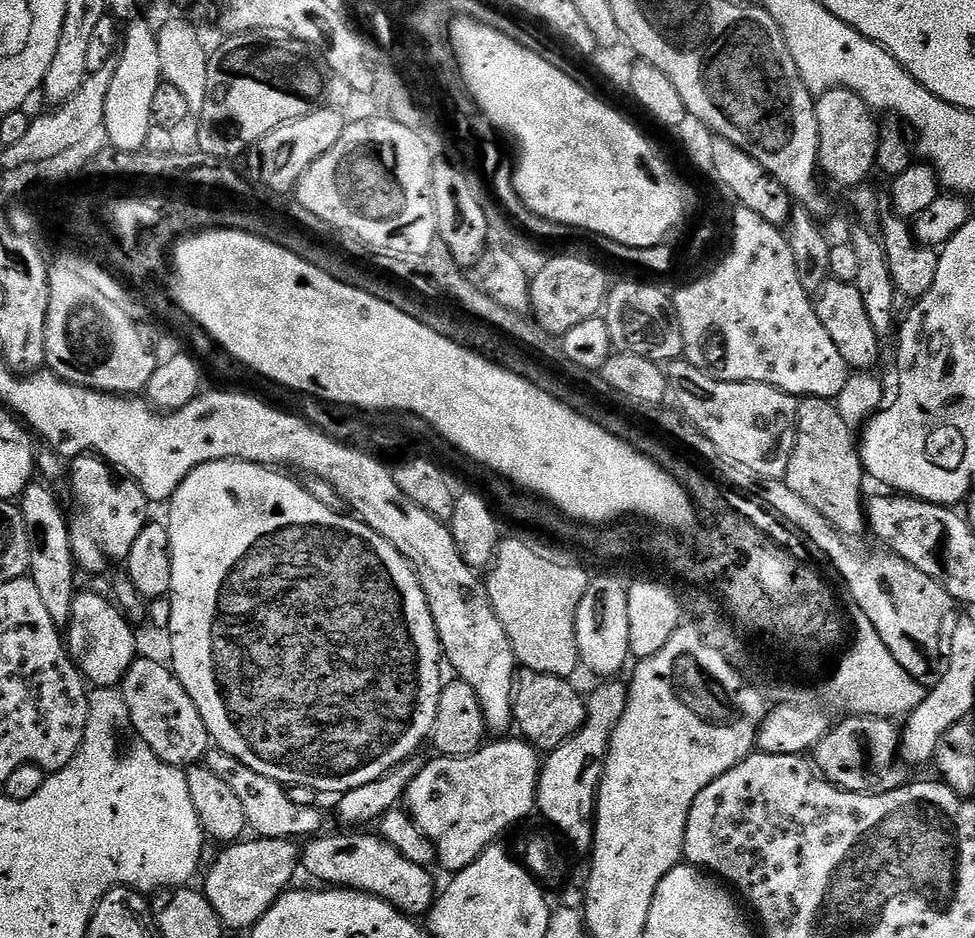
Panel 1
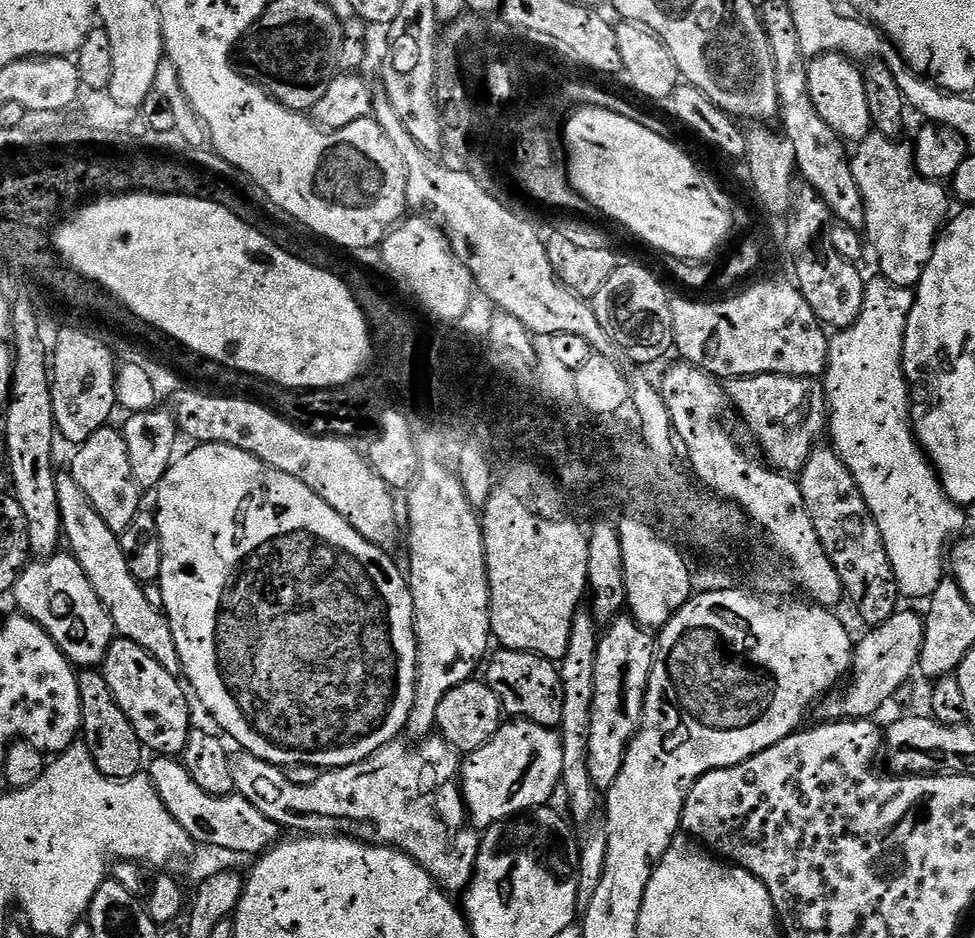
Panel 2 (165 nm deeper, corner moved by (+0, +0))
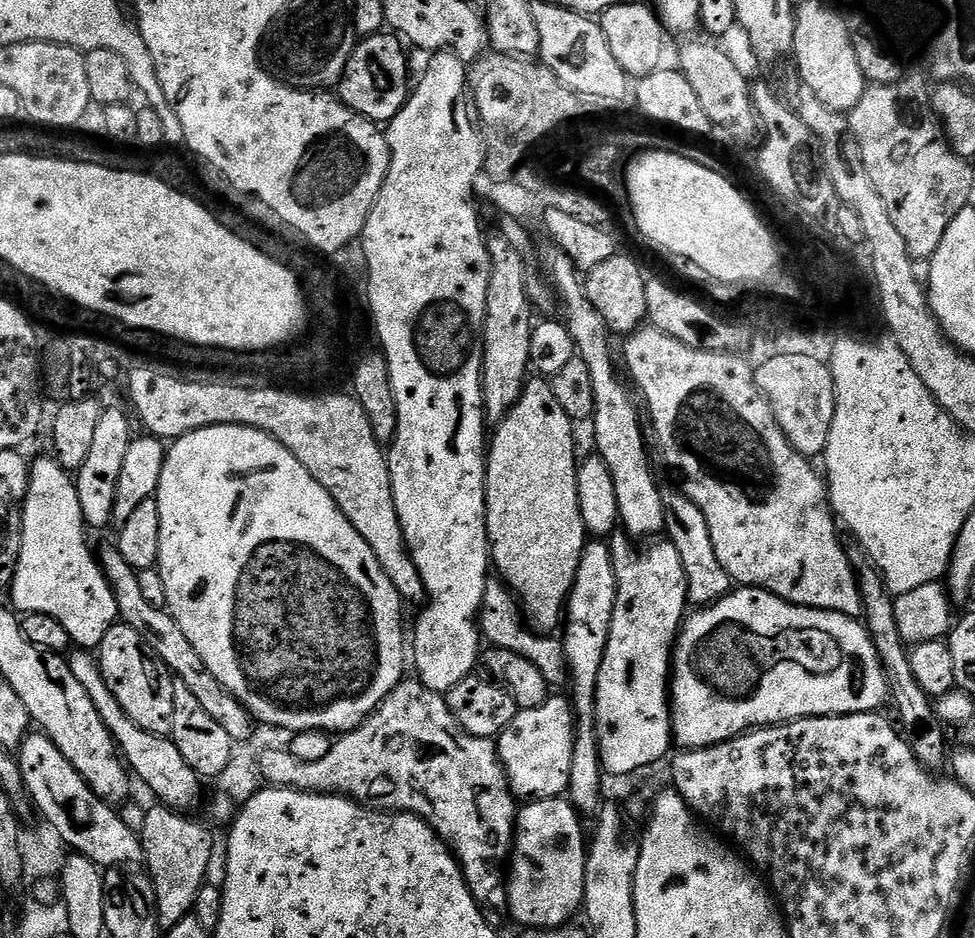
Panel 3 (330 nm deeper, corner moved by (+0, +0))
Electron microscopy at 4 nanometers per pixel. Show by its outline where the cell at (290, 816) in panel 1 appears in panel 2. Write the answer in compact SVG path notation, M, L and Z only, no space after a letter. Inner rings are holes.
M433 734L427 740L403 744L403 739L391 740L368 760L345 768L321 771L318 782L310 786L294 786L283 767L254 758L243 750L231 753L230 771L234 774L235 795L246 798L250 806L262 810L270 822L278 822L281 829L293 828L293 833L310 836L351 836L365 844L383 844L405 852L414 858L437 884L449 894L463 894L468 890L480 853L481 833L470 823L468 805L462 791L462 756L451 748L443 736Z

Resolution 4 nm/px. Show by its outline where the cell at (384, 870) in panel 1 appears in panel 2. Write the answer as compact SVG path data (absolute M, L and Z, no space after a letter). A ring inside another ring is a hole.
M156 756L153 761L153 764L149 763L146 768L148 779L156 787L158 798L162 798L166 810L170 810L174 822L178 822L178 826L182 826L182 830L186 830L186 834L190 834L190 838L197 845L209 844L210 847L221 848L224 852L237 852L240 856L256 858L267 852L269 848L275 848L277 844L281 843L280 824L270 822L270 818L266 818L266 814L262 814L262 810L250 806L250 802L246 802L246 798L235 794L230 796L206 794L206 790L202 790L202 786L198 786L198 782L194 782L194 778L190 778L190 774L184 769L184 765L179 759L171 756Z

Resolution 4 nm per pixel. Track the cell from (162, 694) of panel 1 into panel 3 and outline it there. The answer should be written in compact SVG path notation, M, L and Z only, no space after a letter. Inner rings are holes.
M123 622L113 624L110 630L106 630L106 638L102 638L100 643L98 663L106 686L110 686L110 694L118 698L118 706L126 710L129 718L142 726L142 730L156 736L168 736L174 718L174 677L150 651L142 634Z

